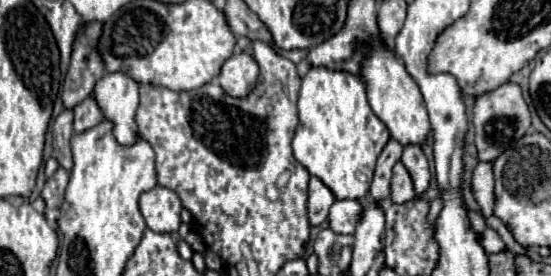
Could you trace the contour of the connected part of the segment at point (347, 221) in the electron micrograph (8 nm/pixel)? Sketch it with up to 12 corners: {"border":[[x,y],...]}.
{"border":[[336,200],[328,224],[338,234],[354,234],[362,202]]}

